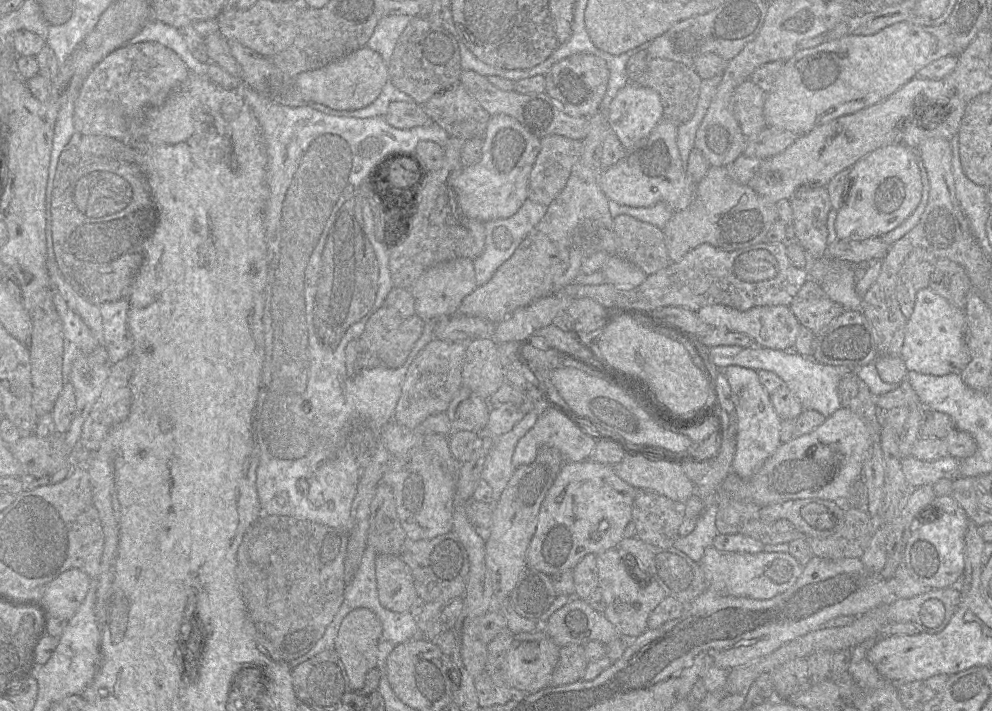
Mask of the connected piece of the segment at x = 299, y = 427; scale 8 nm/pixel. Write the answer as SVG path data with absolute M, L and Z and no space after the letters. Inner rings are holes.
M243 82L234 91L243 98L257 118L268 159L268 200L264 210L267 245L267 280L263 312L264 362L254 406L254 430L259 447L256 489L262 515L289 516L337 529L348 529L349 533L351 506L357 493L361 469L348 450L348 434L353 425L365 425L374 434L380 434L384 425L393 420L407 369L419 352L434 339L433 329L438 320L424 321L422 334L401 367L390 369L380 365L371 369L361 369L356 376L348 376L345 367L347 344L361 336L368 319L384 305L388 293L393 288L389 270L389 245L384 246L375 238L372 211L366 200L362 204L364 233L378 260L378 290L371 309L346 331L335 349L329 349L319 341L313 323L322 252L336 213L347 200L357 194L376 162L398 152L416 154L416 146L421 141L435 142L445 148L450 136L434 122L402 130L392 127L382 116L339 117L320 112L310 106L291 108L279 105ZM309 475L315 475L313 487L310 489L307 488Z

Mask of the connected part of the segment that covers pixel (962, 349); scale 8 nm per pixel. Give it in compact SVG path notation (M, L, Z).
M929 287L920 289L916 294L913 312L906 322L900 356L878 355L874 361L880 378L886 383L899 385L905 379L907 371L934 376L960 374L971 360L964 332L963 310L951 306Z

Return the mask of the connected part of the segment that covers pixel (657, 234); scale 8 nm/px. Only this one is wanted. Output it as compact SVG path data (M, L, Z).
M625 214L613 218L613 229L616 255L635 264L647 276L669 265L662 229Z

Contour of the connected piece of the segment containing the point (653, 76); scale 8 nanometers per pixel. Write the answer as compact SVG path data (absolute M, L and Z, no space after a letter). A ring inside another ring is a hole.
M652 58L646 69L631 82L655 90L661 101L663 119L680 126L688 121L695 111L701 80L694 69L688 68L682 63Z

